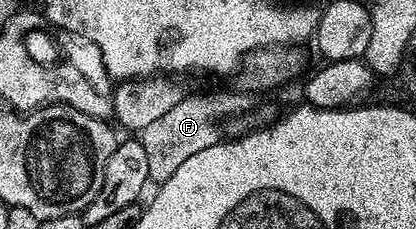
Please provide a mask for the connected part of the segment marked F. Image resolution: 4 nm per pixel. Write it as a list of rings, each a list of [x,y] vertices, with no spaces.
[[[234,90],[186,94],[168,113],[154,120],[140,132],[139,140],[145,147],[148,158],[149,178],[154,184],[158,185],[168,180],[182,162],[189,161],[194,154],[212,148],[222,140],[221,127],[214,115],[226,111],[230,118],[242,118],[256,112],[265,101],[262,92]]]

